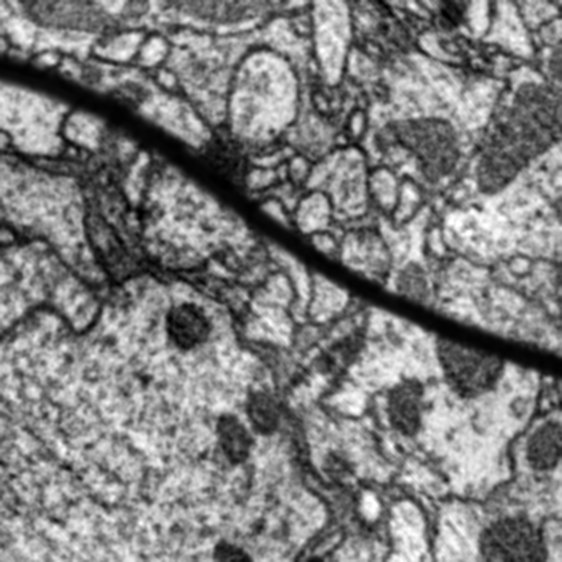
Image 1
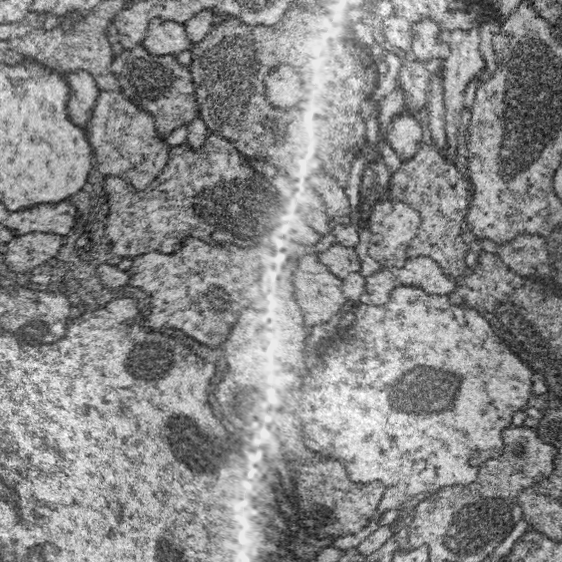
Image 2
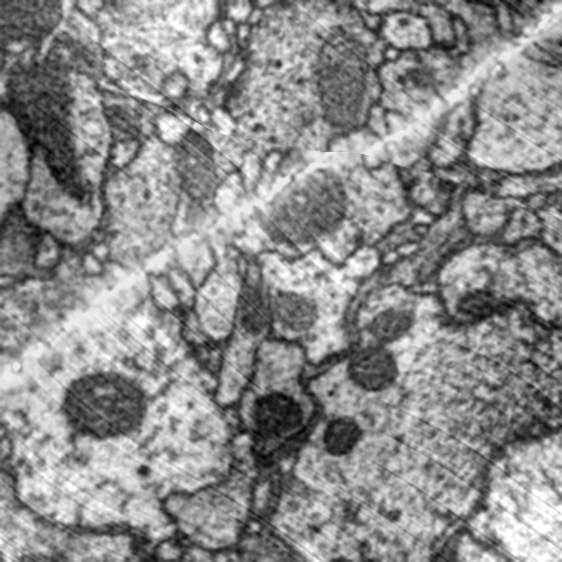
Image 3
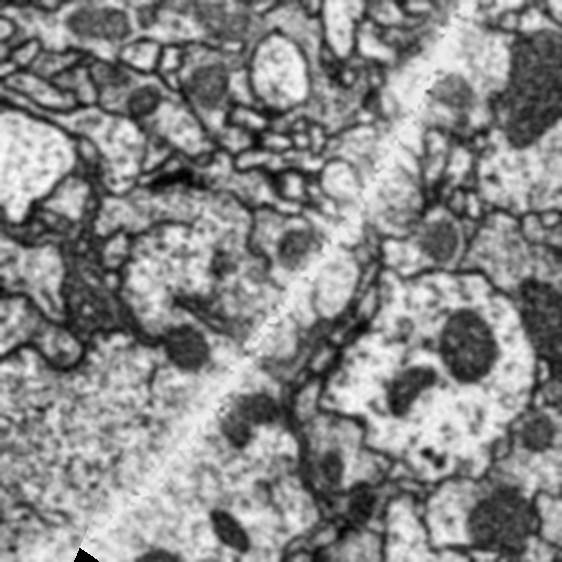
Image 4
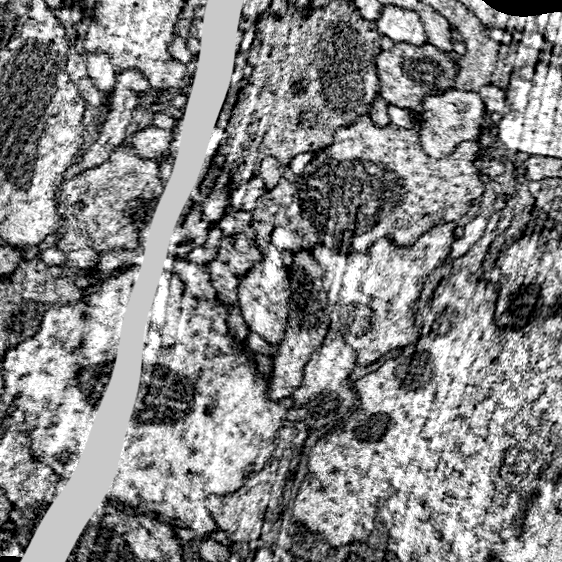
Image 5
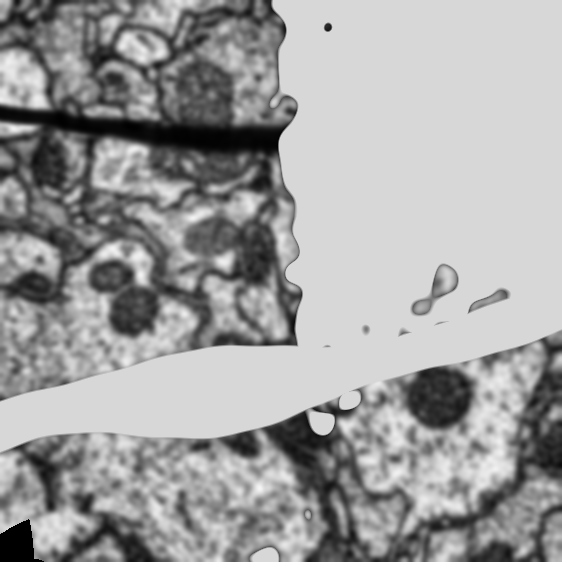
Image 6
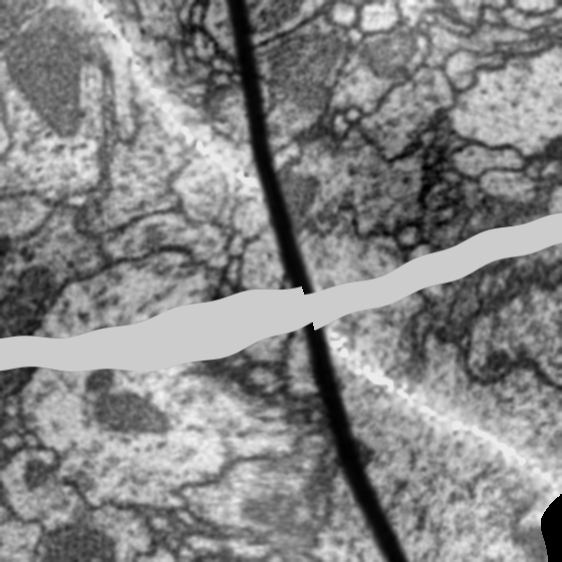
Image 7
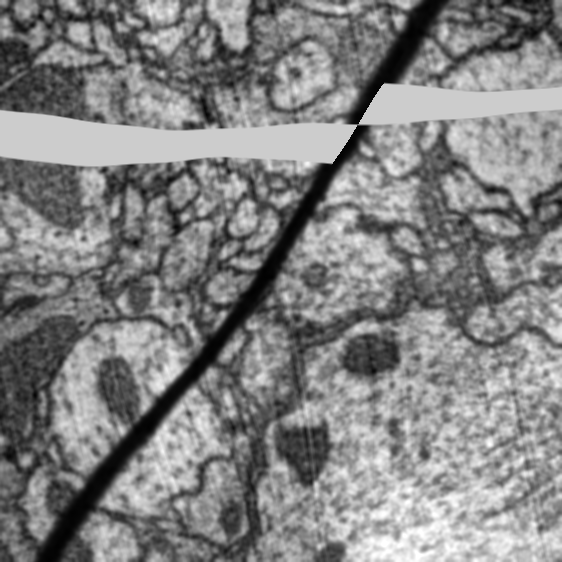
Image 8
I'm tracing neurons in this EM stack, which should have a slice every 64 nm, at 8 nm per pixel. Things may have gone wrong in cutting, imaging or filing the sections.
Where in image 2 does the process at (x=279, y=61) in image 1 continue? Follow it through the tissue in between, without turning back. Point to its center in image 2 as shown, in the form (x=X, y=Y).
(x=283, y=87)

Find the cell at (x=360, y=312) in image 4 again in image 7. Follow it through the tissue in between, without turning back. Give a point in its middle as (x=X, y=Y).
(x=163, y=230)

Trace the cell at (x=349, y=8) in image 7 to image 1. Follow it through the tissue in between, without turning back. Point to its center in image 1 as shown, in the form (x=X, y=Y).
(x=154, y=51)

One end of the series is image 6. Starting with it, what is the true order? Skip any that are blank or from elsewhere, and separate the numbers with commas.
6, 3, 5, 2, 7, 8, 4, 1

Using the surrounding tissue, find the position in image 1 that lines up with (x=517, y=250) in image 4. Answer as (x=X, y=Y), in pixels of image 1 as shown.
(x=488, y=298)

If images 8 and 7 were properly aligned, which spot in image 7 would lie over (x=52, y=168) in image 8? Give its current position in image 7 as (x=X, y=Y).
(x=58, y=66)

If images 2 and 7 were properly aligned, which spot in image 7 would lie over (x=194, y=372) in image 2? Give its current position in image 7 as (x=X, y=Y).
(x=359, y=394)

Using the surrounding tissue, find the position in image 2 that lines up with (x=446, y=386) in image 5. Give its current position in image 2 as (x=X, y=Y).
(x=103, y=377)

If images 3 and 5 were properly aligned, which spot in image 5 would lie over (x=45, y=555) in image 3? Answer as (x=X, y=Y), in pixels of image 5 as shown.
(x=94, y=524)

